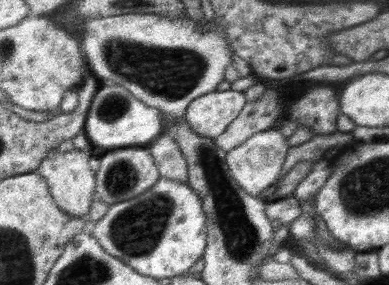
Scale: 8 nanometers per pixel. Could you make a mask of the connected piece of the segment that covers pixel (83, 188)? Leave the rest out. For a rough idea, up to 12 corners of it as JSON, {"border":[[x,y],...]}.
{"border":[[54,148],[37,167],[70,216],[88,216],[96,155]]}

